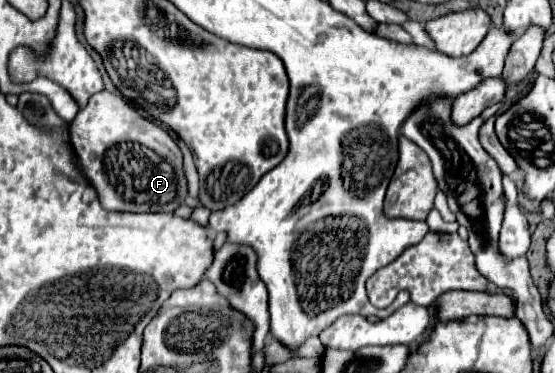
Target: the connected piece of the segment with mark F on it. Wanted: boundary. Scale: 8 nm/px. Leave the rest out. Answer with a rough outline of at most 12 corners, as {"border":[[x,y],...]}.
{"border":[[119,94],[91,96],[73,144],[103,208],[175,212],[183,154]]}

